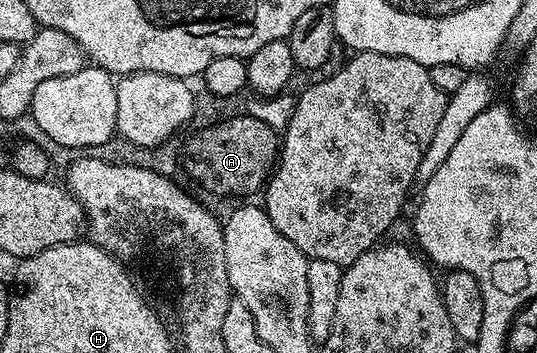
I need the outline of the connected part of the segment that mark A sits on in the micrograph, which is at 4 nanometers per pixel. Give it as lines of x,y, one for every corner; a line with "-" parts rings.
238,116
229,118
225,122
217,122
217,126
200,128
192,131
187,144
182,145
181,155
188,160
188,165
199,179
203,180
204,187
214,188
221,192
247,192
250,196
257,193
262,187
263,178
270,177
277,167
281,151
281,136
276,129
252,116

